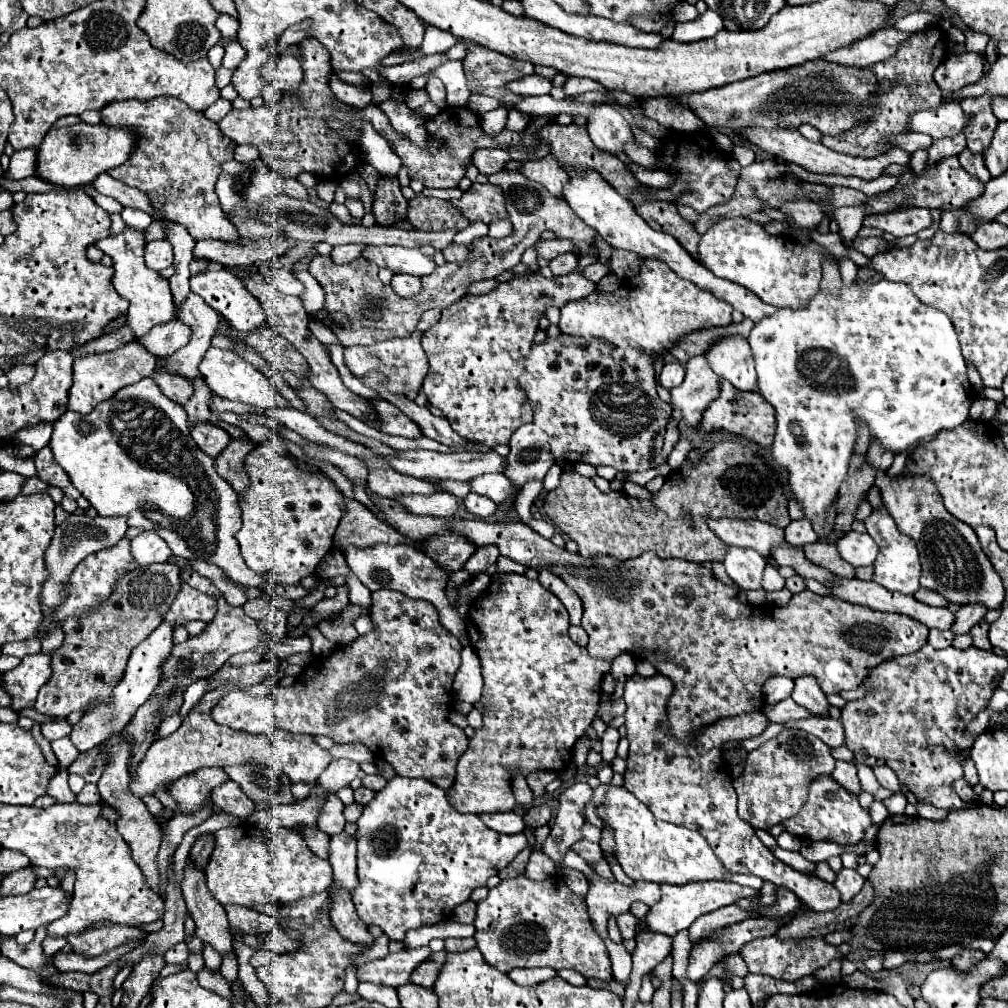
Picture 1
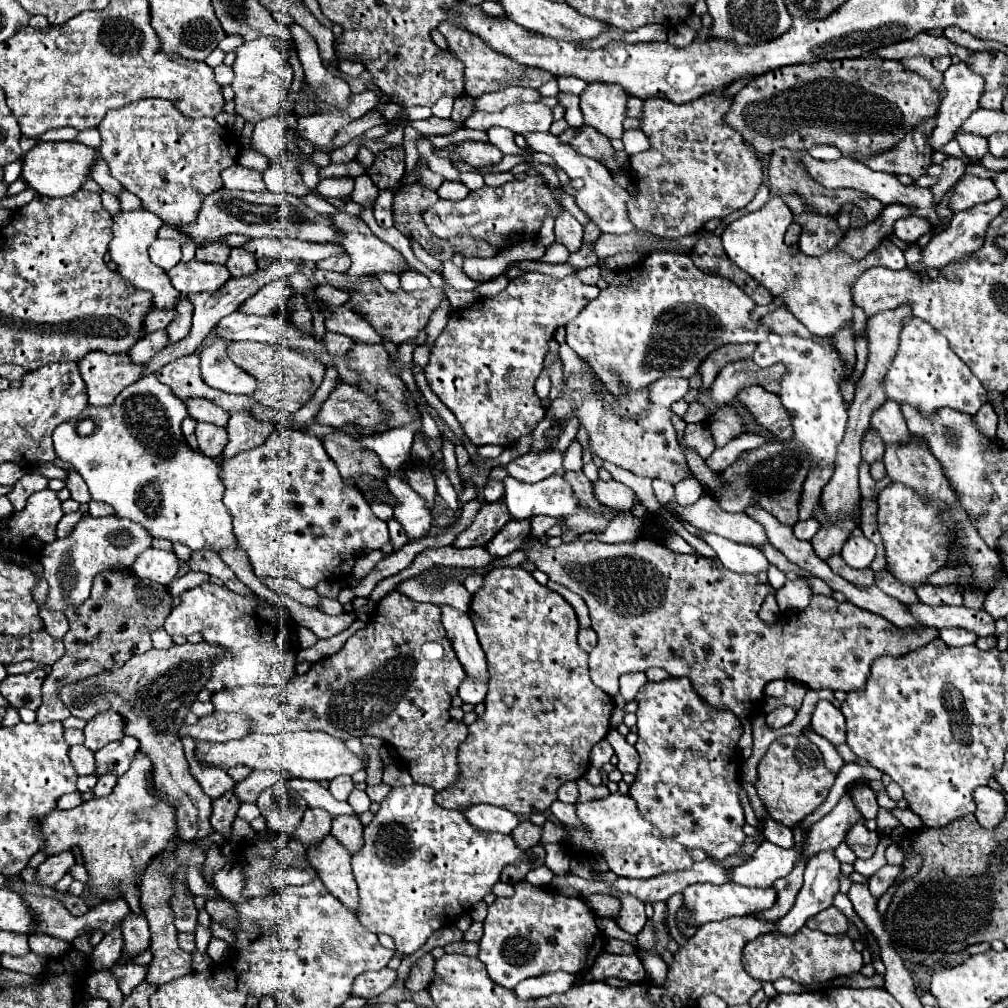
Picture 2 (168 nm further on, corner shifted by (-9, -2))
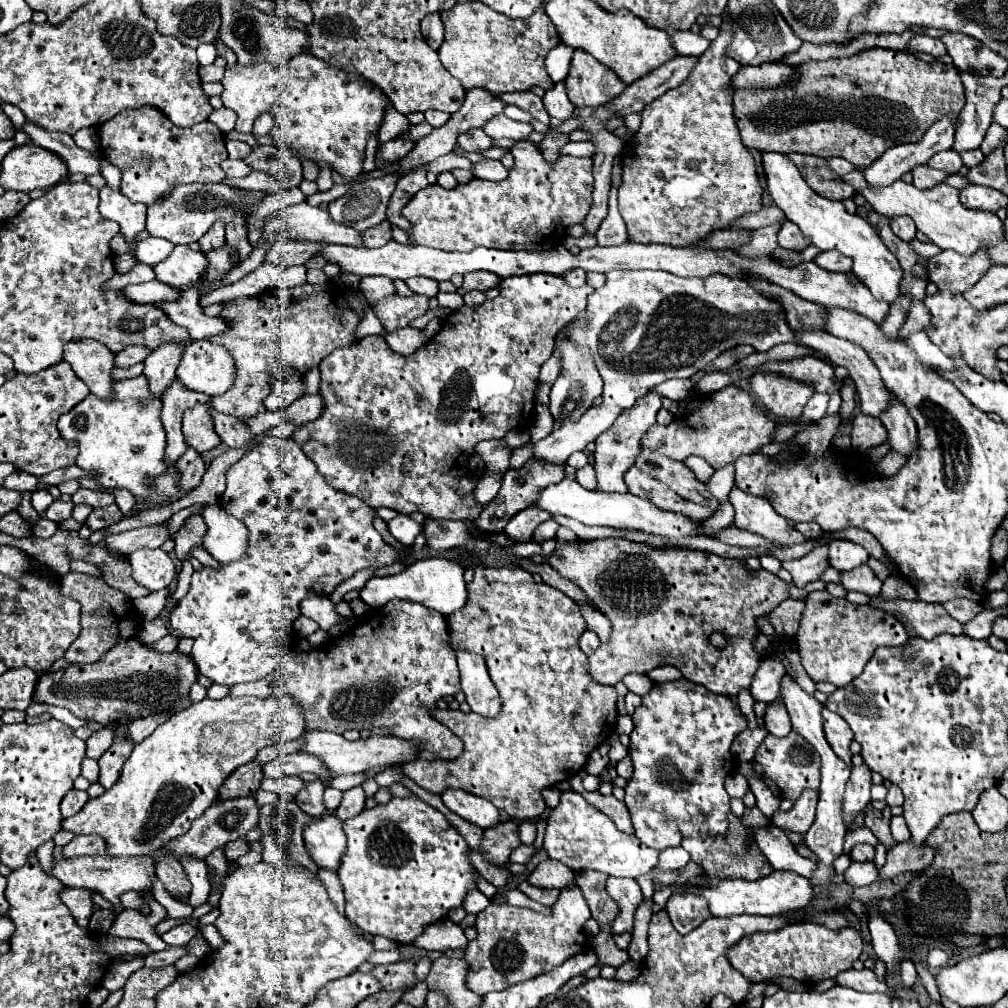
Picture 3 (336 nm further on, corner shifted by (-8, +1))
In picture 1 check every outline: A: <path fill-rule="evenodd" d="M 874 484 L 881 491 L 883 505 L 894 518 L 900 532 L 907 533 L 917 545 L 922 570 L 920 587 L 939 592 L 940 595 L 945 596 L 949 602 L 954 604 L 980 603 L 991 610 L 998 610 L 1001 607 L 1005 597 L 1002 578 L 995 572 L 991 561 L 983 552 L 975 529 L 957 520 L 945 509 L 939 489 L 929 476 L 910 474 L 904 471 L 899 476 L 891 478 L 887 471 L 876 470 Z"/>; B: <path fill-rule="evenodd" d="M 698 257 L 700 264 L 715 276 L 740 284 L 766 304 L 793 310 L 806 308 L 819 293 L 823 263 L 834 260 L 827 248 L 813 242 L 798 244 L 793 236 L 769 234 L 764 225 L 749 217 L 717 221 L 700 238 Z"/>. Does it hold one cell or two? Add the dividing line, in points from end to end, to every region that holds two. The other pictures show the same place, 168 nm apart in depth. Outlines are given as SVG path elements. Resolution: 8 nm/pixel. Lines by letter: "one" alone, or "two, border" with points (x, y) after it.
A: one
B: one

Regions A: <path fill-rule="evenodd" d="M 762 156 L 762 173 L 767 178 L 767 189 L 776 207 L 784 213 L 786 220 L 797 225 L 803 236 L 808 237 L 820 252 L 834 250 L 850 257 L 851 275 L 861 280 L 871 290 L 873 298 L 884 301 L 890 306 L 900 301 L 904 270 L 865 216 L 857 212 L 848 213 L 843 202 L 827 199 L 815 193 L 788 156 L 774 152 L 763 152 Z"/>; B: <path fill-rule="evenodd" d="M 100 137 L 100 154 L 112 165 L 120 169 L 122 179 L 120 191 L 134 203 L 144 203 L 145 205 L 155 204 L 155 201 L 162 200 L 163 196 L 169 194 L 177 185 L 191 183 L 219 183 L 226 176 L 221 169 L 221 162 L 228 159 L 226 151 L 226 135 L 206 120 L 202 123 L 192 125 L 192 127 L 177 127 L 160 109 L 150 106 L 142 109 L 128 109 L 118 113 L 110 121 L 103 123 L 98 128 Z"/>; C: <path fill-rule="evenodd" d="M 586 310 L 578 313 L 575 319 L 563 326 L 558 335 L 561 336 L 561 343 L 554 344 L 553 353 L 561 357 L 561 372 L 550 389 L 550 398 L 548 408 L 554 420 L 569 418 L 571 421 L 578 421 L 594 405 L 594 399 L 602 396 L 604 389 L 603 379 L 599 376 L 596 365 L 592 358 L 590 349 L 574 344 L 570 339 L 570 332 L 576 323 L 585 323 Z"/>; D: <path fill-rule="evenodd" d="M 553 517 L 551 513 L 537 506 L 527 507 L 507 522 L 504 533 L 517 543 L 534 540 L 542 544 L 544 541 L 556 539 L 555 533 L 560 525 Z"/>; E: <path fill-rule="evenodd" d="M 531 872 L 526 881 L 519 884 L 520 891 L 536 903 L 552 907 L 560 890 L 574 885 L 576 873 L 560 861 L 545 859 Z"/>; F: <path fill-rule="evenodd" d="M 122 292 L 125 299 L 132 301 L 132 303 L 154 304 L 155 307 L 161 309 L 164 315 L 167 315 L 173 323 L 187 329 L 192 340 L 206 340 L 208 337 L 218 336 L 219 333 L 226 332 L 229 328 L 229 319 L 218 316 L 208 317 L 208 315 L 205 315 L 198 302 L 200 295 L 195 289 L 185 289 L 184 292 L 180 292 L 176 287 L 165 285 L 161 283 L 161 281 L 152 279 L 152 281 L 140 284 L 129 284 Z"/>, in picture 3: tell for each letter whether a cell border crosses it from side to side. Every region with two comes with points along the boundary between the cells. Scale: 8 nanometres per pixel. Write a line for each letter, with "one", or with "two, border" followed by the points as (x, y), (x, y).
A: one
B: one
C: one
D: two, border (553, 519), (544, 520), (534, 530), (533, 539)
E: two, border (526, 879), (534, 886), (557, 888), (559, 890)
F: two, border (182, 292), (177, 299), (158, 300), (154, 304)

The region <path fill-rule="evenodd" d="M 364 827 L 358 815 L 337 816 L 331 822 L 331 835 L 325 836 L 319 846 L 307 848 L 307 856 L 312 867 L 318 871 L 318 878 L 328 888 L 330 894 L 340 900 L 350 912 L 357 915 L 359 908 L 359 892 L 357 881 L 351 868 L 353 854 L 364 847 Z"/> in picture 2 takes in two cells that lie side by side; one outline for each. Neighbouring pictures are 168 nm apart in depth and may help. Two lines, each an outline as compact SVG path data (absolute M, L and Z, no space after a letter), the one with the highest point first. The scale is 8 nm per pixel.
M358 815L337 816L331 822L331 836L334 836L349 855L357 854L364 847L364 827Z
M325 836L319 846L307 848L307 856L330 894L357 915L359 892L351 868L352 855L344 849L343 844L334 836Z

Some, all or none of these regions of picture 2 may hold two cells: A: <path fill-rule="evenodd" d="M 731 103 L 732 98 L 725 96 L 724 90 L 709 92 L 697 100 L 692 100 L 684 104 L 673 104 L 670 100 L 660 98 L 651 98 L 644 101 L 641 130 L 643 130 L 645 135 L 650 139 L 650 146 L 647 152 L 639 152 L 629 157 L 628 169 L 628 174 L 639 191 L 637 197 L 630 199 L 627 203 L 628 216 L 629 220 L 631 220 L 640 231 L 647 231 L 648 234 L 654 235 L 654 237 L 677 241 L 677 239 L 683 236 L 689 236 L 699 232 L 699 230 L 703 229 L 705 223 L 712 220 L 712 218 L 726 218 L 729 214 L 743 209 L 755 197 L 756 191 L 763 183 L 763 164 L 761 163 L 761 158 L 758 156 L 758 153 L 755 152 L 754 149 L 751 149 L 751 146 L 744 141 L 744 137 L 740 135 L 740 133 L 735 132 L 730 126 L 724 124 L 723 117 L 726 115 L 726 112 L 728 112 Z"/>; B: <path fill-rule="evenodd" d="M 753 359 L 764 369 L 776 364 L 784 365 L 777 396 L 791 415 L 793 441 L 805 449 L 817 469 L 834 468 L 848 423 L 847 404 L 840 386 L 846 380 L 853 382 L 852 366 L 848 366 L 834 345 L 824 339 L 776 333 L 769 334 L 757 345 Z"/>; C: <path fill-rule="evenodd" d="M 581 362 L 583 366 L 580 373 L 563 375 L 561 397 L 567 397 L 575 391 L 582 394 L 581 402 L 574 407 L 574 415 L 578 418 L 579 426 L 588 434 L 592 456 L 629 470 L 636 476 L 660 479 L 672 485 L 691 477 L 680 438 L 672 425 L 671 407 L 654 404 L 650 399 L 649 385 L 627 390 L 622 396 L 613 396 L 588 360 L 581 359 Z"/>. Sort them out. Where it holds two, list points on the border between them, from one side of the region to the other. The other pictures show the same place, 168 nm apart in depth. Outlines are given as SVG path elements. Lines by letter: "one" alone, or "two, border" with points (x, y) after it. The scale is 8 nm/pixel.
A: one
B: one
C: one

